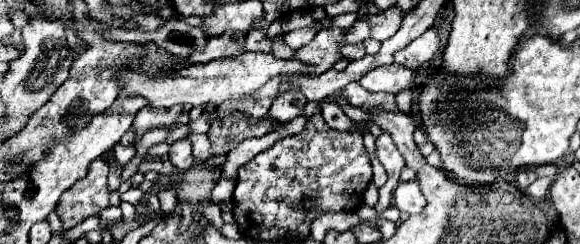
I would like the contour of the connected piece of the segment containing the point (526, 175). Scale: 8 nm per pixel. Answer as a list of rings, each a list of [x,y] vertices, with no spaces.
[[[526,168],[526,170],[520,170],[520,172],[518,172],[518,176],[516,176],[516,184],[518,184],[520,190],[526,190],[536,178],[538,178],[536,172],[534,172],[532,168]]]

